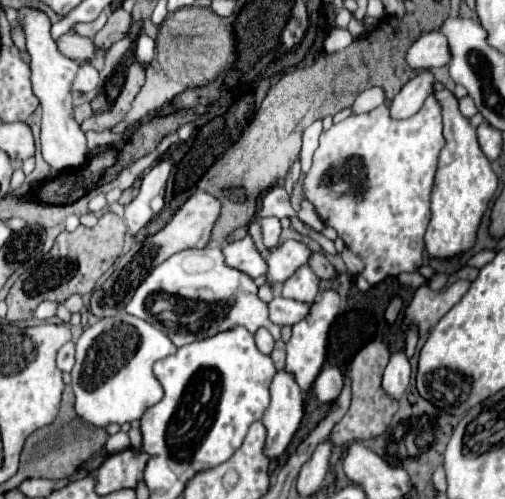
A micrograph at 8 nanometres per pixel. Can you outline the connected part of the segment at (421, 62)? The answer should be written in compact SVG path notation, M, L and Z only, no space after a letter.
M437 30L425 32L411 44L405 58L407 64L415 70L445 66L451 60L451 52L447 50L447 38L443 38L443 34L439 34Z

